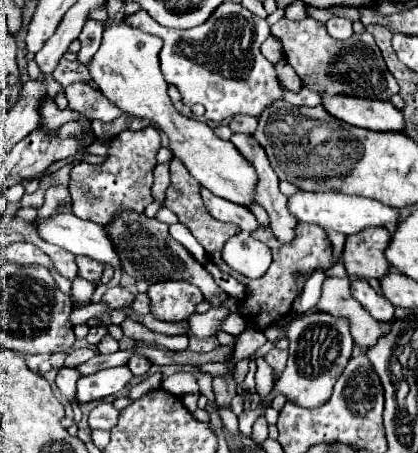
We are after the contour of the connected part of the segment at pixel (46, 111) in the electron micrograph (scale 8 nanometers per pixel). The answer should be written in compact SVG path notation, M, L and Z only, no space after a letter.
M45 97L41 107L39 107L39 113L41 113L41 127L49 133L57 133L59 127L63 127L63 123L69 123L79 118L79 114L74 111L59 111L55 101Z

